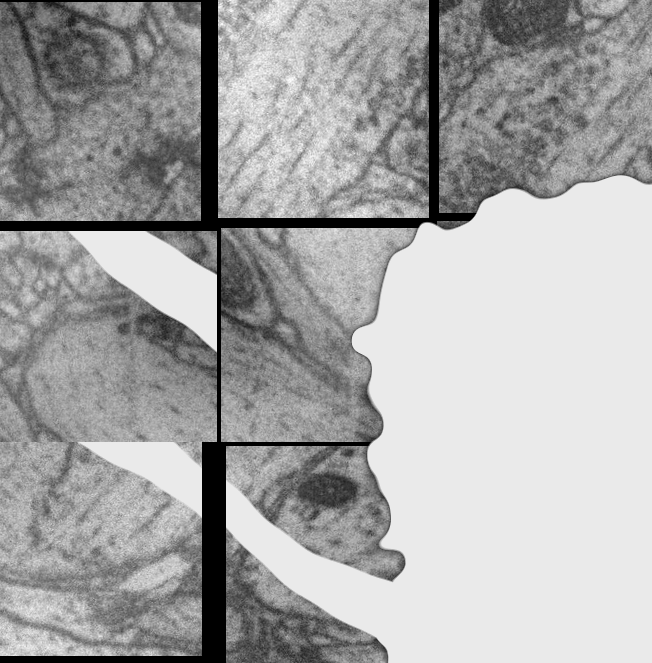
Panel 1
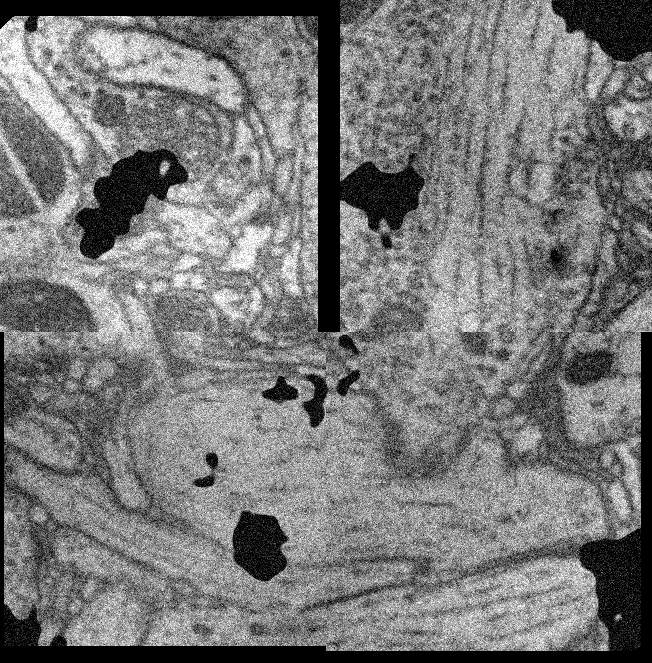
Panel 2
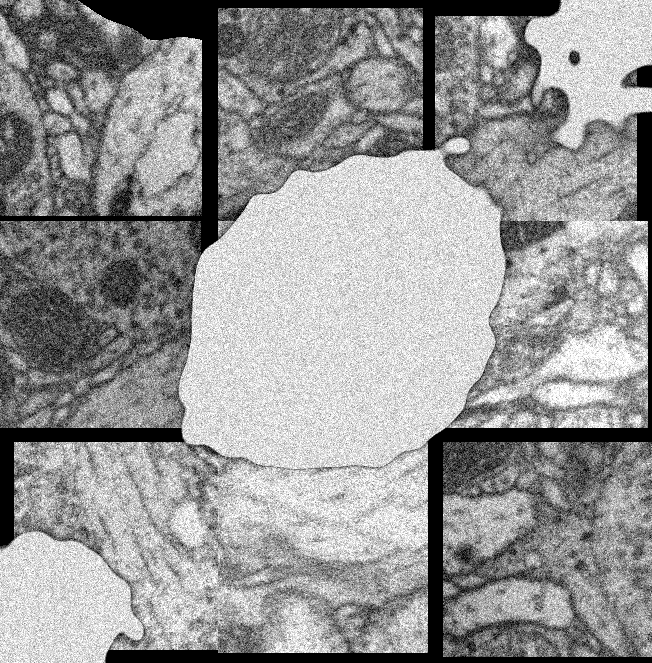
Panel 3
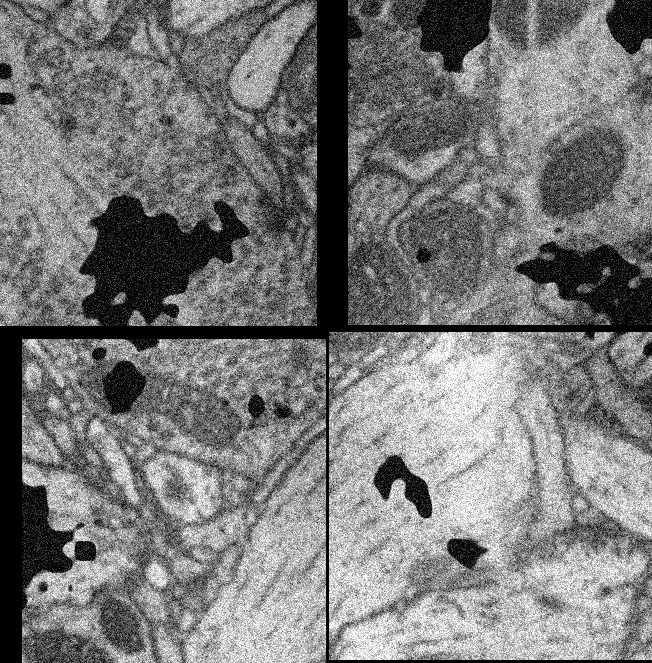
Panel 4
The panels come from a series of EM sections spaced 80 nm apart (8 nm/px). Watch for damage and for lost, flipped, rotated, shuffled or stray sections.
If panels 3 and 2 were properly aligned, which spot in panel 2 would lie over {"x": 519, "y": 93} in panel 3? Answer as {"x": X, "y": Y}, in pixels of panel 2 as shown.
{"x": 517, "y": 413}

